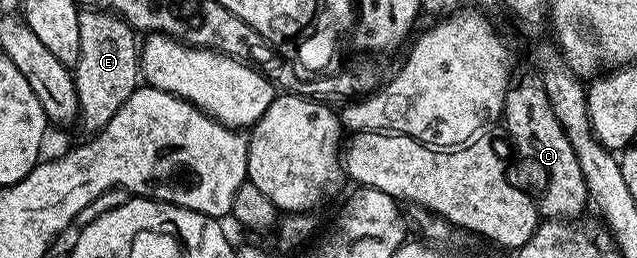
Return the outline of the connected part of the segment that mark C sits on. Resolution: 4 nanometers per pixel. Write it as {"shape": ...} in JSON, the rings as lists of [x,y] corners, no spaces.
{"shape":[[[526,75],[521,81],[516,80],[509,86],[504,102],[504,113],[502,123],[506,125],[506,131],[514,145],[518,155],[518,175],[514,177],[517,186],[531,189],[533,199],[536,203],[536,210],[541,218],[576,219],[589,204],[588,190],[586,189],[585,177],[582,176],[581,166],[578,165],[577,154],[574,147],[566,137],[562,125],[559,124],[554,114],[554,109],[550,106],[550,99],[546,95],[545,87],[542,85],[539,76]]]}

